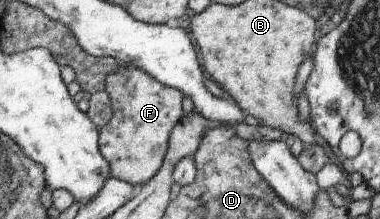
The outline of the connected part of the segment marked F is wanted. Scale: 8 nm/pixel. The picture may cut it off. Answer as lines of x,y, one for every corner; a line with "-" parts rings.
125,64
115,71
111,71
106,77
105,91
108,92
112,102
113,115
109,123
99,129
99,149
109,162
111,177
141,186
151,180
161,167
173,126
177,125
184,115
181,109
184,93
158,82
157,79
138,67

